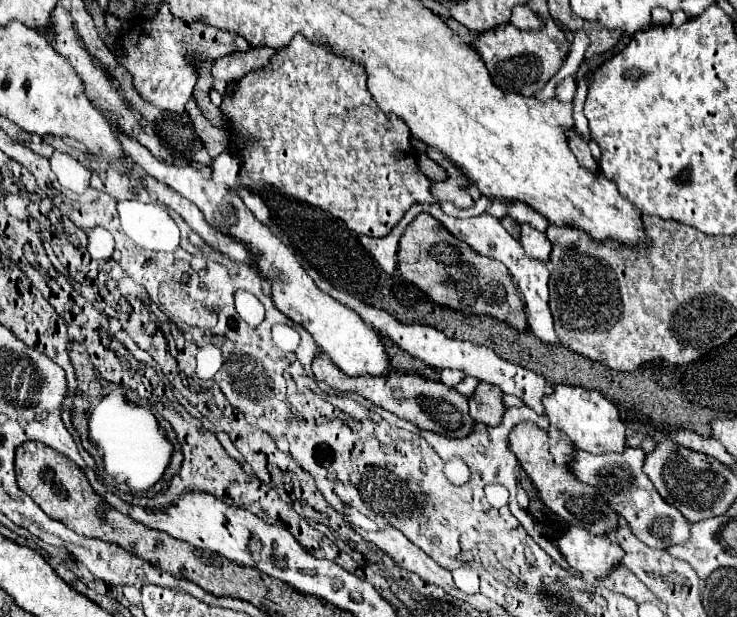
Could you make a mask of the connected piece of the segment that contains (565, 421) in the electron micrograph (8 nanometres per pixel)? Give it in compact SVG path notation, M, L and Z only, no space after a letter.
M555 386L555 392L543 400L545 412L553 424L557 424L573 442L575 448L587 450L591 454L611 454L625 450L625 426L619 418L617 406L603 398L595 390L585 390L577 386Z

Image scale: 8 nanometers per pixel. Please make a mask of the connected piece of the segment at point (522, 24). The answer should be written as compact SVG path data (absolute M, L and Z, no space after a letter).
M526 4L517 5L511 14L511 24L521 30L539 30L543 28L543 18L537 16Z

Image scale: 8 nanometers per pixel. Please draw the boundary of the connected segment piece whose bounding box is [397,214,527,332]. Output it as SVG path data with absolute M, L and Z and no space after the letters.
M419 214L407 226L401 236L397 256L397 268L401 276L407 282L415 284L421 292L425 292L431 302L463 314L493 316L507 322L517 332L525 332L527 320L523 300L519 296L519 290L511 282L507 268L501 262L479 256L477 252L467 248L467 244L451 236L433 216Z

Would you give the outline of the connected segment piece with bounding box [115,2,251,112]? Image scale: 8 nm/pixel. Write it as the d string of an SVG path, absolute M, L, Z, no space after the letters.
M159 2L157 12L151 18L143 22L135 20L131 30L125 32L121 40L121 54L115 54L117 62L131 74L139 96L167 112L183 112L185 104L191 99L193 86L199 78L193 64L195 56L203 60L217 60L225 54L245 52L251 48L239 34L213 30L207 22L199 24L199 20L187 22L183 18L173 18L167 2Z

